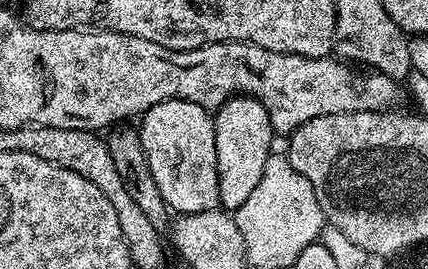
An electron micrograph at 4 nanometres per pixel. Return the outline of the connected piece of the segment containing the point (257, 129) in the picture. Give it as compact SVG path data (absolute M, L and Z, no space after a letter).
M248 96L228 98L215 112L215 160L219 180L219 206L226 212L243 208L243 203L251 196L251 191L259 185L263 168L270 154L274 153L275 135L273 125L267 116L267 108L259 100Z

